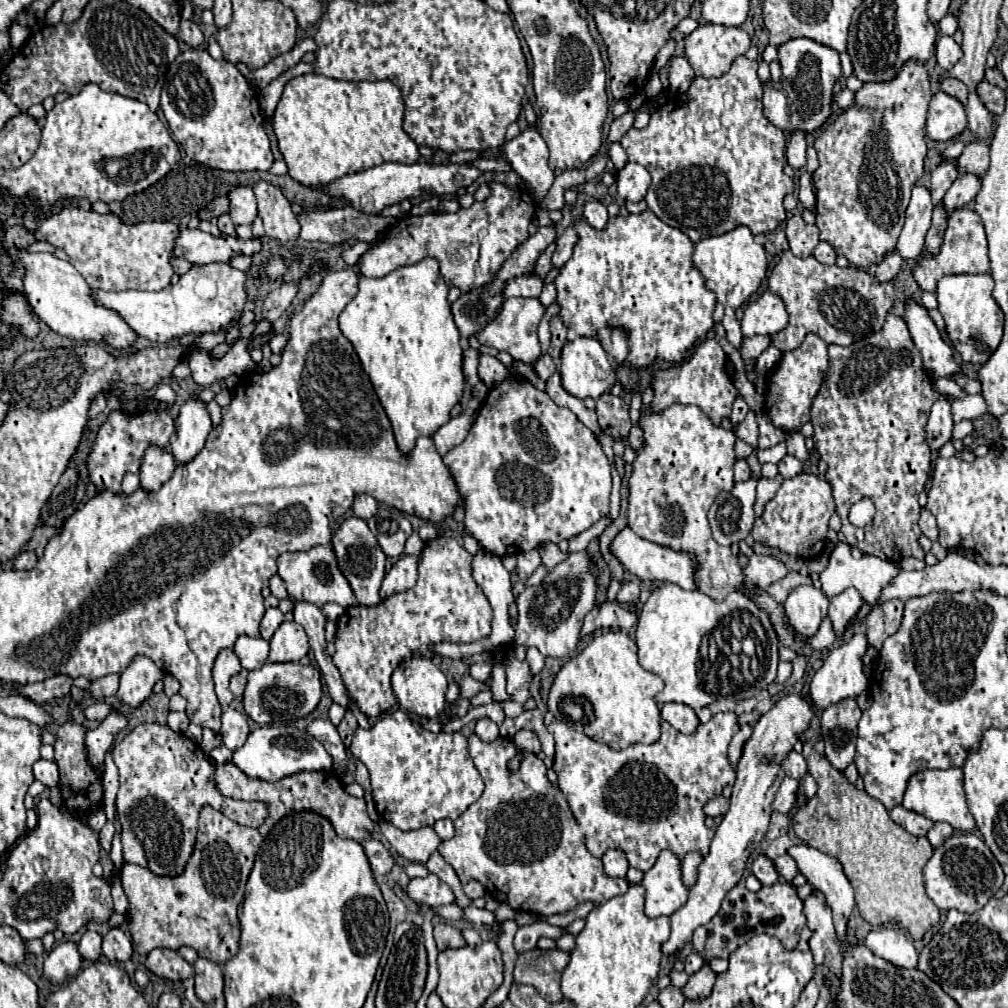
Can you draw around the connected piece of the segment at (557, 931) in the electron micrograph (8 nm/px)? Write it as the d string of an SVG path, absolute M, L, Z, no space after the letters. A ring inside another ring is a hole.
M531 923L531 925L523 925L517 929L515 933L515 949L519 953L523 951L529 951L537 945L537 939L539 937L551 937L551 939L557 939L563 935L563 929L561 927L553 927L549 923Z

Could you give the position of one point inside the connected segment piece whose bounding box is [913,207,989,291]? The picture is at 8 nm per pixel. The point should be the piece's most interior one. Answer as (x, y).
(964, 250)

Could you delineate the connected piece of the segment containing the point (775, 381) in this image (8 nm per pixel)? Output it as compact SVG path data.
M813 333L805 337L799 349L783 353L781 361L775 365L771 377L767 379L767 393L765 393L765 413L769 415L773 427L787 433L795 433L801 429L801 425L809 421L809 409L823 383L827 367L829 367L827 343L821 337L815 337Z

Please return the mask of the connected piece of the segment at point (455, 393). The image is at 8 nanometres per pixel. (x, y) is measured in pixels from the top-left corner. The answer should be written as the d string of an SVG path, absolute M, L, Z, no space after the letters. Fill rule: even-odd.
M425 257L419 263L399 267L381 279L361 275L357 295L339 315L339 329L355 347L355 353L359 355L361 365L375 387L375 393L393 425L397 445L403 453L409 453L415 447L417 437L431 437L441 425L445 425L451 419L451 407L463 393L463 351L447 291L449 289L439 273L439 261L435 257Z

